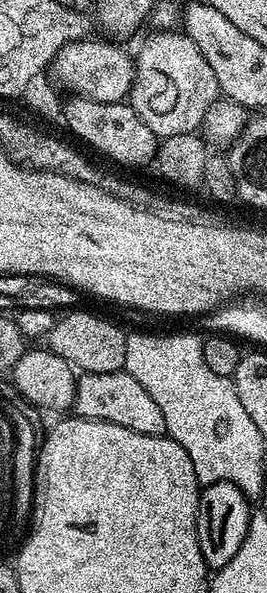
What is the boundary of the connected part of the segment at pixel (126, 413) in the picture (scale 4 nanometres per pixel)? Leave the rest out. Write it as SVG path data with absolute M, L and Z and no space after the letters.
M124 369L117 372L80 373L75 384L73 414L76 418L117 424L141 436L158 438L167 434L165 415L161 412L161 407L153 401L149 392L145 392L145 387L139 381L133 380L133 376L129 376Z

